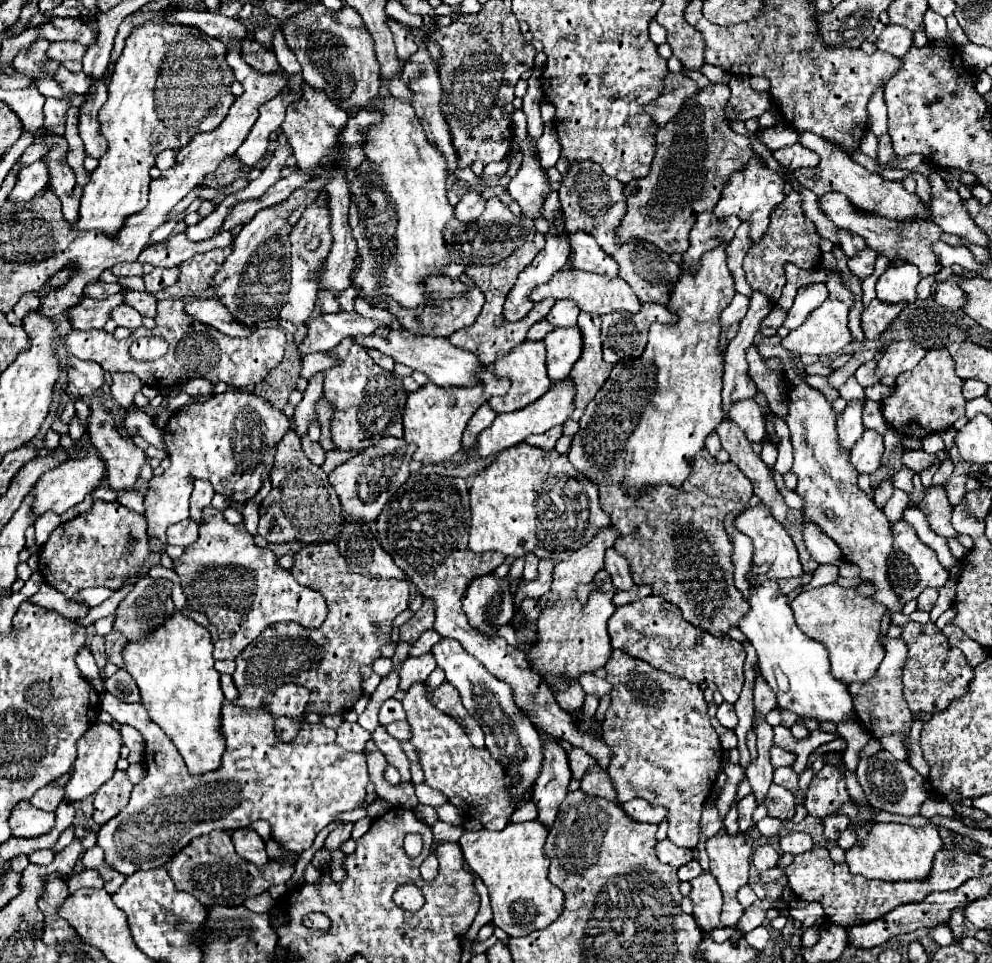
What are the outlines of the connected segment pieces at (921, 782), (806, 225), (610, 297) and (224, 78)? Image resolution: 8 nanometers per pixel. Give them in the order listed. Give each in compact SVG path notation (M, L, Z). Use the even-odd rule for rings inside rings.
M880 751L872 757L864 757L858 763L856 777L864 787L868 801L882 811L898 813L904 817L914 817L920 813L922 803L930 797L930 785L926 785L926 777L922 777L916 769L908 765L908 761L896 761L888 751Z
M792 191L780 205L774 207L770 215L768 231L764 233L762 241L750 247L744 257L744 271L746 271L746 279L752 285L752 289L764 293L772 303L776 303L780 299L782 285L786 283L784 265L794 263L796 267L802 267L802 269L816 269L820 265L820 255L822 255L818 249L820 239L822 237L816 233L814 223L802 211L800 195Z
M562 269L548 283L538 285L530 293L530 301L534 301L534 303L538 303L538 301L542 301L546 297L576 301L580 311L588 311L588 313L594 313L594 315L604 315L604 313L612 313L612 311L618 311L618 309L638 313L638 309L640 309L640 301L636 297L636 293L620 277L610 279L610 277L602 277L602 275L596 275L596 273L578 271L578 269Z
M172 3L162 15L134 27L126 39L122 55L114 63L108 101L100 109L100 125L102 135L108 139L108 151L98 159L100 165L92 171L90 183L84 187L78 221L72 223L72 229L98 229L108 237L116 237L126 219L140 213L148 203L150 169L156 165L156 155L164 149L180 151L196 133L216 129L234 101L230 91L234 73L230 73L230 65L226 63L226 45L220 39L200 35L200 29L168 23L166 17L170 17L178 5L180 3Z

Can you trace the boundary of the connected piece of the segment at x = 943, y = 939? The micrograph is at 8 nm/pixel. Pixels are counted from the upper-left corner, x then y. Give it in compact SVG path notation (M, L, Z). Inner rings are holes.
M938 923L938 925L930 925L928 933L934 935L934 941L938 945L950 945L952 943L952 931L948 929L946 923Z

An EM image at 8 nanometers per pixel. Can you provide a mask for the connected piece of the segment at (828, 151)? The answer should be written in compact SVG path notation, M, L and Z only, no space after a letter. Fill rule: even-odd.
M798 131L798 143L812 149L818 157L820 163L816 167L802 167L802 169L794 169L794 177L800 185L808 187L810 191L814 191L818 197L822 193L826 193L828 189L840 191L844 193L850 203L856 209L868 211L868 213L876 213L888 219L926 219L930 217L930 211L924 209L924 203L918 199L916 193L908 193L902 187L902 181L884 181L878 175L866 171L862 165L858 165L848 153L844 153L842 149L838 149L834 143L822 139L820 135L812 133L812 131Z

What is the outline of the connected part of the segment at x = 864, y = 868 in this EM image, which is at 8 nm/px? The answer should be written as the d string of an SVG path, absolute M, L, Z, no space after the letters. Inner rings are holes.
M874 823L870 837L866 845L854 845L852 849L846 851L846 863L850 867L850 873L858 873L868 879L886 879L886 881L926 881L932 873L934 857L938 851L944 849L944 843L938 835L936 825L926 825L926 827L910 827L910 825L898 825L898 823Z

